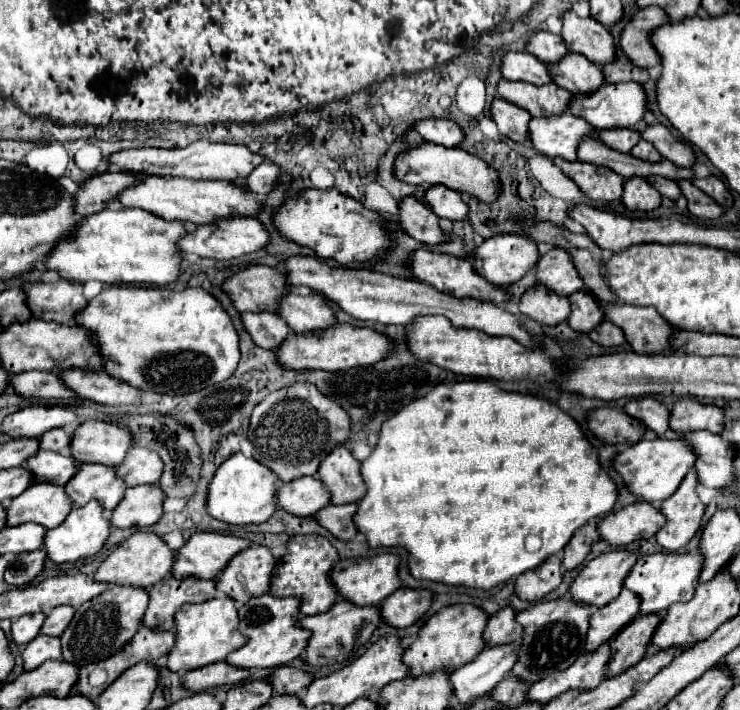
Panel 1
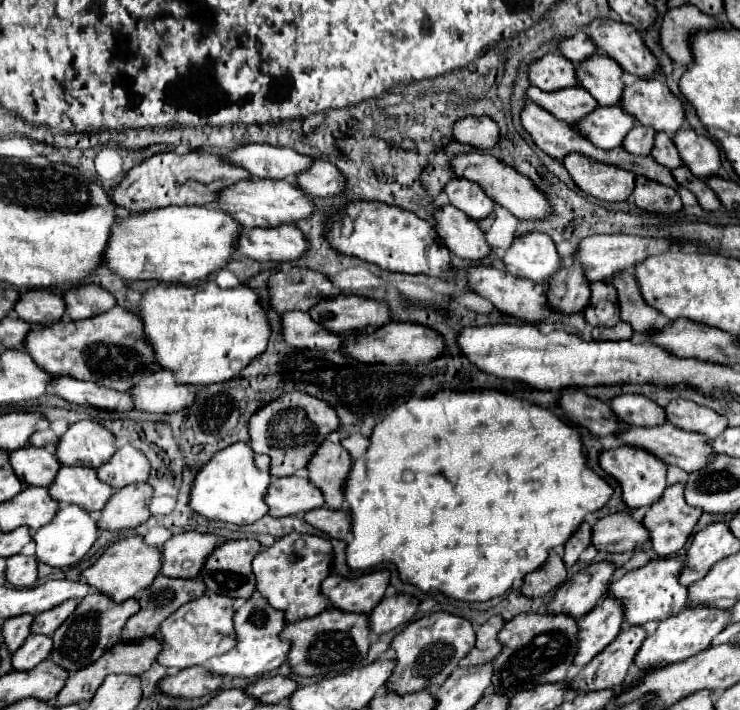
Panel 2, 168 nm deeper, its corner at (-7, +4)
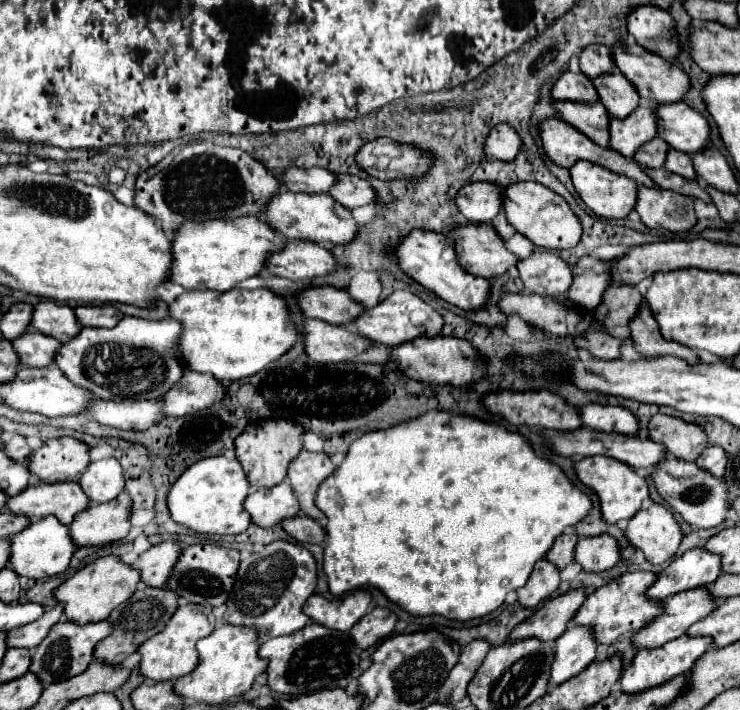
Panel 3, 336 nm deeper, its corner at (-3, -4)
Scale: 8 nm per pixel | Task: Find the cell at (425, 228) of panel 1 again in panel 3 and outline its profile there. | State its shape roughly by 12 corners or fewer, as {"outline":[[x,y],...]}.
{"outline":[[490,224],[456,230],[466,272],[500,276],[518,264]]}

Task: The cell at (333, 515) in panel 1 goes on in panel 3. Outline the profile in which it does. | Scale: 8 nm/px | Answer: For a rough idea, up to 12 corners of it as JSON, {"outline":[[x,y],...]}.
{"outline":[[310,516],[280,522],[300,544],[322,544],[324,528]]}

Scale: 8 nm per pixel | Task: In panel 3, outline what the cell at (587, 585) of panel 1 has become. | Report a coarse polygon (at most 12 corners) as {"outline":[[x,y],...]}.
{"outline":[[584,590],[546,600],[508,636],[552,642],[586,600]]}

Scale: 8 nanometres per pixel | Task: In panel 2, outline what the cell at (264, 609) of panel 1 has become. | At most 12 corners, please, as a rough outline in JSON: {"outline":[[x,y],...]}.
{"outline":[[254,594],[234,614],[238,646],[208,660],[222,676],[288,662],[284,612]]}

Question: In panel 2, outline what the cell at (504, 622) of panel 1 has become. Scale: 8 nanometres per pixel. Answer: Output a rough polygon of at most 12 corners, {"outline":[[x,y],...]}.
{"outline":[[492,616],[476,632],[474,648],[460,666],[494,660],[502,650],[502,616]]}

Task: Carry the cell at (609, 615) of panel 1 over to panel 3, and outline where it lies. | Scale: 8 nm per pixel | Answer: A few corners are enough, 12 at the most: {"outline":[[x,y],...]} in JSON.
{"outline":[[590,628],[556,640],[548,686],[580,674],[596,656]]}

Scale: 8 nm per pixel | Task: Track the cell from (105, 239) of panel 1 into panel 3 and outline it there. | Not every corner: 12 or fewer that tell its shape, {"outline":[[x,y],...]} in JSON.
{"outline":[[256,216],[186,224],[170,282],[232,290],[284,250]]}

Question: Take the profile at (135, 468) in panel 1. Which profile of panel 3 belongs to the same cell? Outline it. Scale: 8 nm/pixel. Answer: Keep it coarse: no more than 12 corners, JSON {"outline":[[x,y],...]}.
{"outline":[[116,458],[90,462],[78,484],[94,504],[124,490]]}

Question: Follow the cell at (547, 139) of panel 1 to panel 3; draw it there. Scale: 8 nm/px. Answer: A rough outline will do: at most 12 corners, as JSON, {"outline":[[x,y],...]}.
{"outline":[[656,108],[610,120],[612,150],[632,158],[658,136]]}

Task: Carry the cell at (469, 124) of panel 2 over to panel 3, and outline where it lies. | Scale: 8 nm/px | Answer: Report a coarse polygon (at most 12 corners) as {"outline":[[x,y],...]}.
{"outline":[[498,124],[488,134],[484,152],[514,160],[522,138],[510,124]]}

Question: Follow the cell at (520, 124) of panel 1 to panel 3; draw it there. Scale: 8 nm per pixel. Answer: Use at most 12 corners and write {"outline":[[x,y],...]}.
{"outline":[[568,122],[540,126],[544,150],[558,166],[600,164],[642,186],[656,186],[640,164],[600,148]]}

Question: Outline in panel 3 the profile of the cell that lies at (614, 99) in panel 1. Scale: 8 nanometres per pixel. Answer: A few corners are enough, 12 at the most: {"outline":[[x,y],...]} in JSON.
{"outline":[[686,102],[658,106],[660,138],[692,154],[710,146],[708,120]]}

